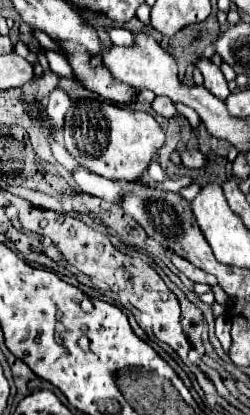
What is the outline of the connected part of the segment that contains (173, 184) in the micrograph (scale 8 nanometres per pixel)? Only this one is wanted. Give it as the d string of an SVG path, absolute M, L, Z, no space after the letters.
M167 178L165 182L161 182L161 184L153 184L155 188L159 188L159 190L169 190L169 192L177 192L177 190L181 190L183 186L187 186L191 182L191 178L177 178L177 180L171 180L171 178Z

